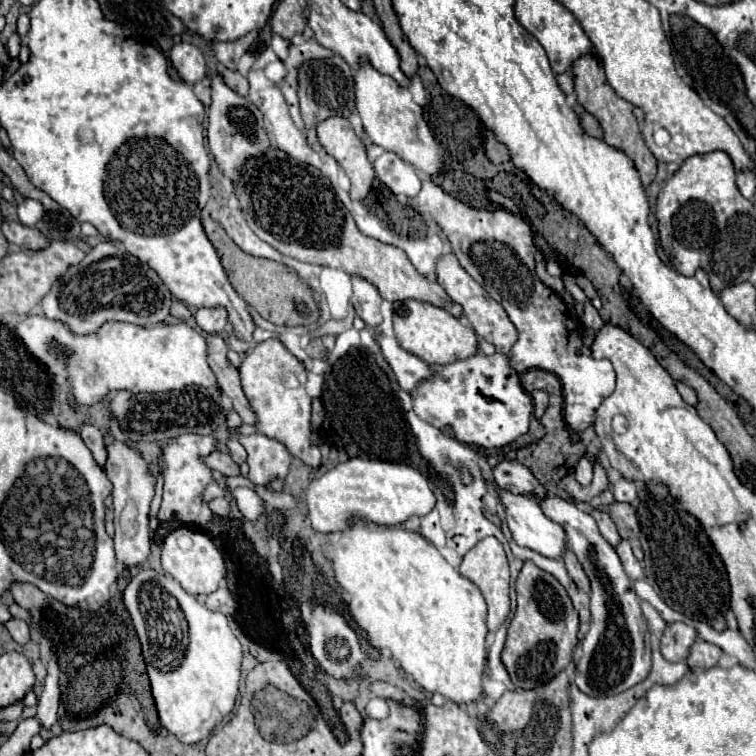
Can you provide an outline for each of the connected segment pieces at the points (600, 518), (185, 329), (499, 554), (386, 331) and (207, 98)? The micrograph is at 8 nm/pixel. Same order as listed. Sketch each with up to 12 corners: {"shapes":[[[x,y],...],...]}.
{"shapes":[[[591,511],[601,535],[615,547],[621,543],[617,527],[607,513]],[[29,315],[15,335],[85,407],[111,391],[217,386],[187,323],[75,335]],[[495,537],[463,557],[459,573],[489,607],[495,633],[509,615],[509,563]],[[392,312],[384,315],[377,343],[405,391],[429,377],[431,367],[395,339]],[[209,77],[193,87],[197,99],[205,107],[211,105]]]}

